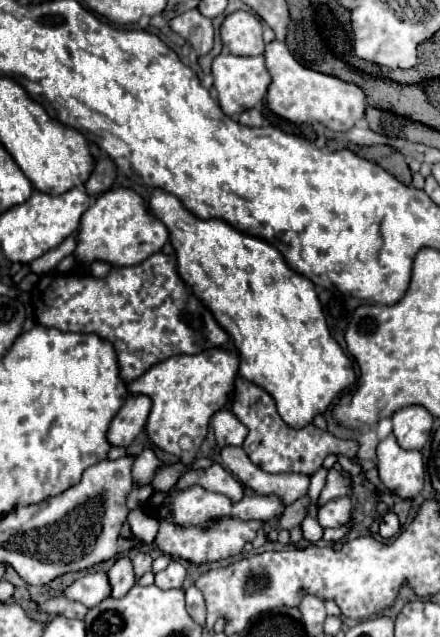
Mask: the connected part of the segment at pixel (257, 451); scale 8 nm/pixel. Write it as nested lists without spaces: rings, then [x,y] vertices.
[[[243,377],[235,379],[233,387],[233,401],[231,401],[231,411],[237,415],[237,419],[247,427],[247,437],[243,441],[243,451],[247,457],[261,467],[267,473],[305,473],[313,475],[323,459],[331,453],[341,453],[347,457],[355,457],[357,453],[357,443],[355,441],[343,441],[333,437],[331,433],[317,429],[315,425],[305,425],[303,429],[293,429],[289,427],[277,413],[273,397],[261,389],[255,383],[249,383]]]

